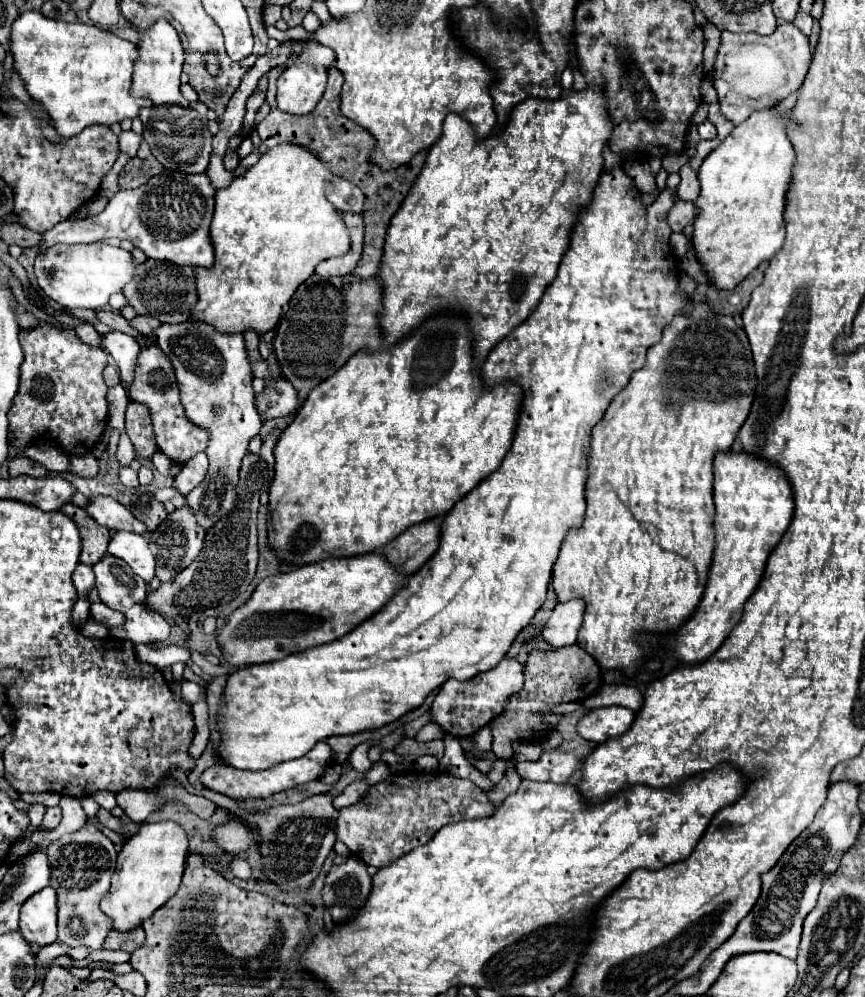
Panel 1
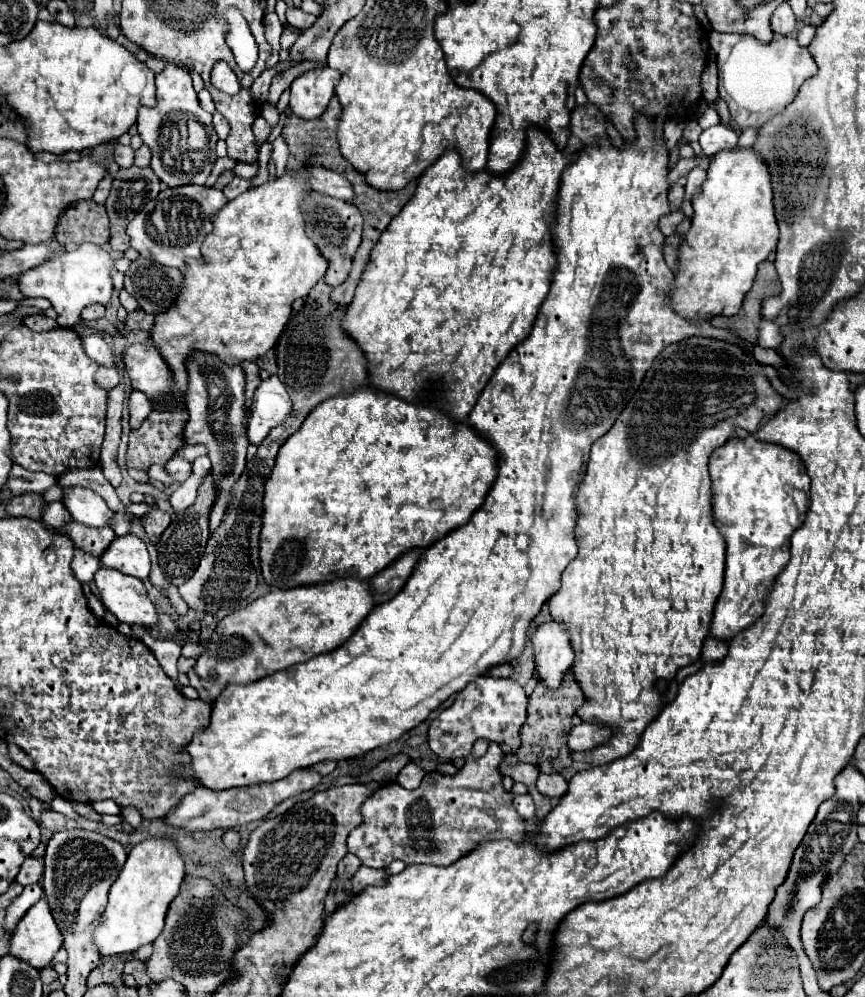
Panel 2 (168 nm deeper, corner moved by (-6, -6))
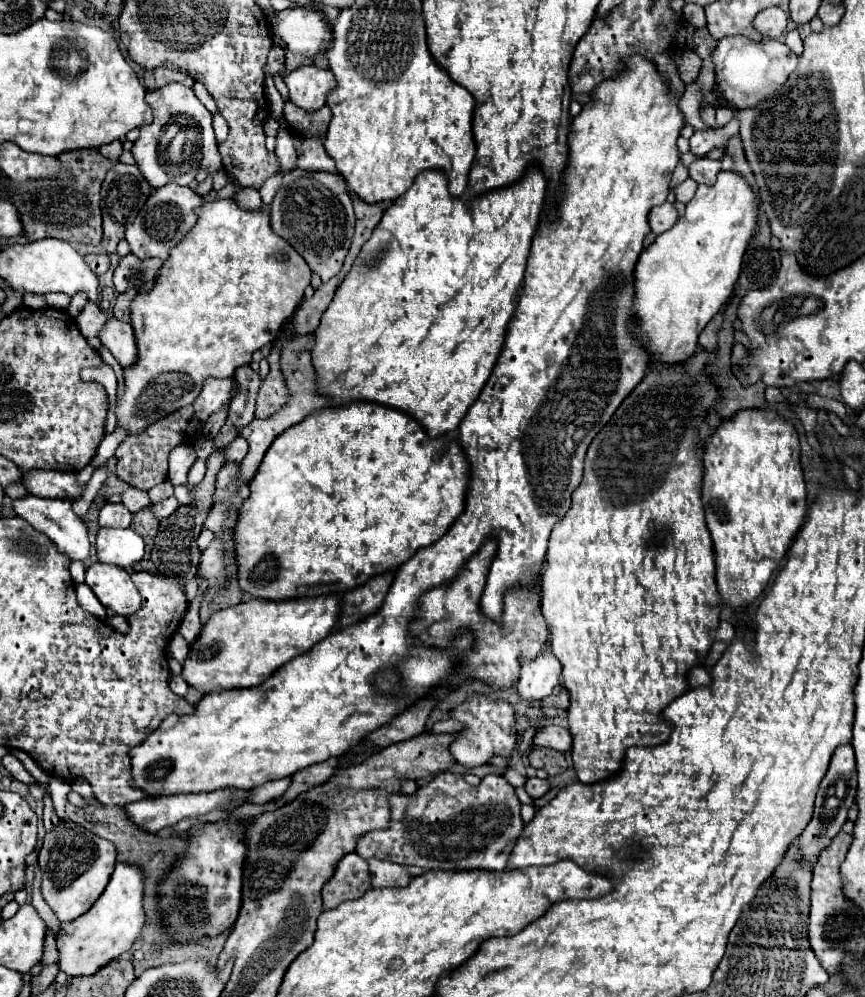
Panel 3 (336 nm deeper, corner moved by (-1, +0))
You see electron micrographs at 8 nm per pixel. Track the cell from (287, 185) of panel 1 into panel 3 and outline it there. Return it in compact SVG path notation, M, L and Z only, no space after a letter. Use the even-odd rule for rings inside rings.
M218 199L218 201L210 201L204 203L196 209L196 225L188 231L188 237L184 237L184 241L180 241L180 245L176 245L170 253L170 257L162 263L160 273L156 275L156 285L148 291L148 293L140 293L136 295L136 299L130 305L130 317L132 317L132 329L136 333L136 347L138 347L138 357L136 357L136 365L132 365L132 369L124 369L124 395L116 399L116 419L118 419L118 427L126 429L128 435L136 435L142 433L148 425L160 421L162 417L166 417L168 413L178 411L180 407L186 407L190 403L196 401L196 397L200 395L200 389L204 385L204 381L208 377L216 377L216 379L224 379L224 377L232 377L234 371L240 365L250 365L252 361L252 353L256 349L262 349L264 345L272 343L278 339L282 325L290 321L292 313L296 311L296 307L302 301L304 289L306 285L310 285L310 267L306 265L306 261L292 249L292 245L288 245L282 237L276 237L276 233L270 227L270 215L264 211L244 211L240 209L232 199Z

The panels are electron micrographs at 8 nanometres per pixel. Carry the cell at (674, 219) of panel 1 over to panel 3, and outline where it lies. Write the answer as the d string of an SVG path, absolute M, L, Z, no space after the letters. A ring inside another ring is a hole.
M664 203L664 205L658 205L654 207L650 213L648 213L648 223L650 223L650 229L652 233L660 235L664 233L666 229L670 229L674 223L678 221L678 211L672 203Z

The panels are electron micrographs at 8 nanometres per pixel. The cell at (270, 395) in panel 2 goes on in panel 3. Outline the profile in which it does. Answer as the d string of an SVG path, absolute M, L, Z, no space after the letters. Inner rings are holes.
M242 437L234 439L228 447L222 449L224 463L242 463L242 459L246 457L246 453L248 453L248 443Z

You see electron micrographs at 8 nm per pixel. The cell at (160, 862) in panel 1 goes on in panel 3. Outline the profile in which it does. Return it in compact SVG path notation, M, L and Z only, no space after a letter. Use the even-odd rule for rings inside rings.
M118 863L102 897L76 921L60 925L56 935L58 969L68 977L88 977L128 951L144 925L142 909L142 871L136 865Z

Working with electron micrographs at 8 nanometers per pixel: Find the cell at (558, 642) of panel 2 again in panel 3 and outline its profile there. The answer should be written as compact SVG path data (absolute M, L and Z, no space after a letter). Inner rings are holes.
M550 647L542 651L542 655L534 661L524 663L520 681L518 681L518 693L524 701L542 701L552 693L556 685L562 681L562 667L560 661L554 657Z

